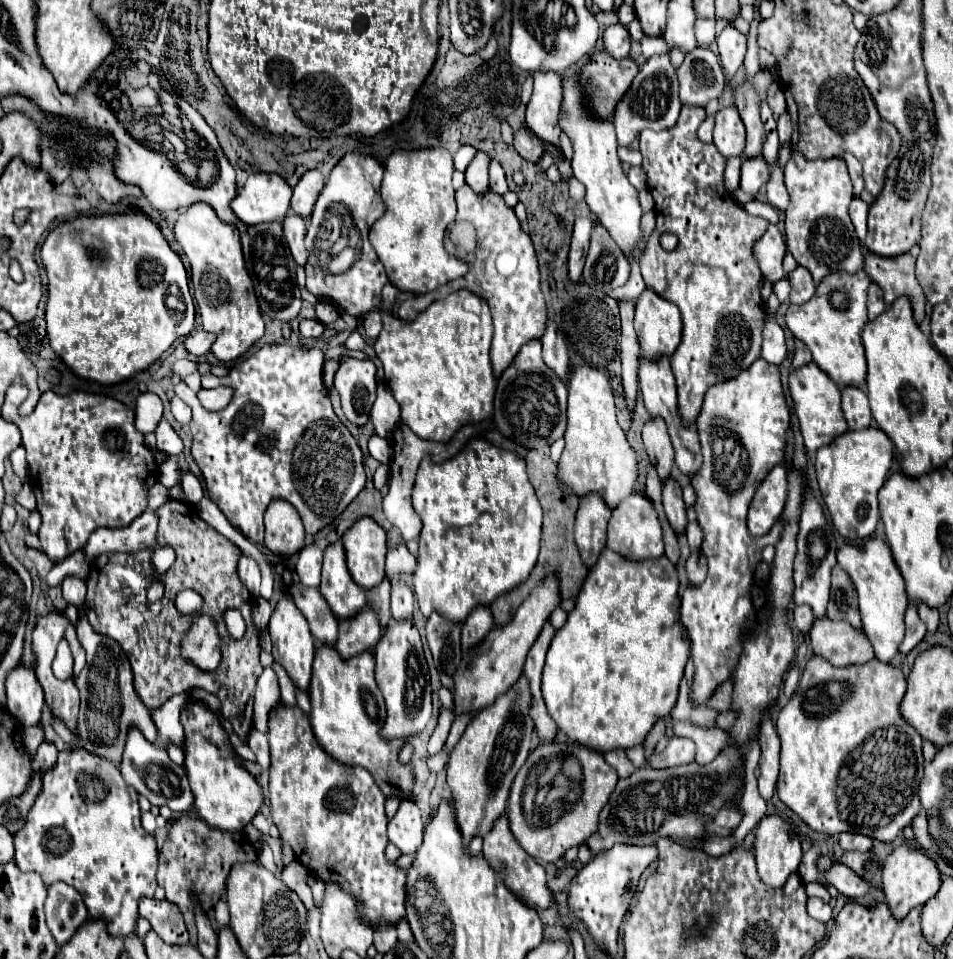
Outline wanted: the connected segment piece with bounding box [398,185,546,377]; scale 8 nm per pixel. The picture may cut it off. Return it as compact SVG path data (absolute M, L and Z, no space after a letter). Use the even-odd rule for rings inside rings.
M468 185L456 191L456 203L458 203L458 215L456 221L468 221L476 229L476 247L474 251L460 255L460 259L470 267L470 271L450 281L436 291L430 291L426 295L416 295L412 301L412 307L406 307L406 301L400 305L398 315L400 319L416 319L418 313L422 313L430 303L460 291L468 289L480 299L484 299L492 311L494 321L494 341L492 341L492 371L494 377L500 377L500 373L512 363L518 349L528 343L530 339L542 337L544 325L546 325L546 303L544 295L540 291L540 273L538 273L538 261L536 251L532 245L532 239L526 231L522 231L516 215L512 215L512 209L506 207L502 195L494 195L490 189L486 193L472 193Z

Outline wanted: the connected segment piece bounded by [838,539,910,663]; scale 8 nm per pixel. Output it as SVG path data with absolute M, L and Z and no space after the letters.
M870 539L862 547L844 545L842 549L838 549L838 565L852 577L856 585L860 615L866 627L866 637L876 651L876 659L882 663L890 663L904 639L902 619L910 601L906 599L906 585L902 581L898 565L894 563L894 557L890 555L888 543L884 539Z

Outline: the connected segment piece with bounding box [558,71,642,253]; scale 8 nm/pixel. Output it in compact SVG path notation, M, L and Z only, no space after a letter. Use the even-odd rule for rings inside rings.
M574 71L564 77L562 83L562 115L558 115L562 131L570 137L574 147L572 171L574 177L586 185L586 203L594 217L608 229L612 239L624 253L630 253L640 243L640 217L642 209L638 203L638 193L626 179L622 163L618 159L618 143L614 125L608 119L598 119L588 109L588 91L592 89L590 81L582 81L580 71Z

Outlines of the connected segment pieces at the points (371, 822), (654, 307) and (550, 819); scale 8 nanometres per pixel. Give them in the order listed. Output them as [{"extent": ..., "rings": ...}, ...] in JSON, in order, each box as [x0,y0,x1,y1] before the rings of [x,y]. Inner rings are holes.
[{"extent":[268,705,406,925],"rings":[[[278,705],[270,713],[268,723],[268,739],[270,739],[270,791],[268,801],[272,807],[272,819],[280,829],[282,841],[286,841],[296,857],[310,869],[312,875],[322,881],[334,881],[342,889],[350,891],[362,903],[362,915],[370,925],[376,923],[396,923],[404,917],[404,895],[406,895],[406,871],[398,869],[394,863],[388,863],[384,857],[384,849],[388,845],[386,835],[386,813],[384,801],[386,797],[374,783],[372,775],[360,767],[360,787],[340,787],[352,785],[352,769],[332,755],[328,755],[316,741],[308,715],[298,707]]]},{"extent":[634,287,682,355],"rings":[[[646,287],[636,301],[634,327],[644,355],[672,355],[680,343],[682,317],[676,305]]]},{"extent":[510,743,618,863],"rings":[[[546,743],[546,745],[540,745],[538,749],[534,749],[530,753],[526,765],[516,775],[516,781],[514,781],[512,791],[510,791],[510,829],[512,829],[514,837],[518,839],[518,843],[524,847],[524,851],[528,855],[532,855],[536,859],[542,859],[546,863],[558,861],[564,855],[566,849],[570,849],[574,845],[582,845],[598,829],[600,811],[610,801],[610,795],[612,795],[612,791],[616,787],[616,781],[618,781],[616,769],[612,765],[608,765],[600,753],[588,751],[588,749],[576,751],[572,747],[570,755],[578,757],[578,761],[582,763],[582,769],[584,769],[584,783],[582,783],[582,793],[584,795],[580,795],[580,799],[572,805],[572,809],[568,813],[562,813],[560,817],[554,817],[552,813],[540,813],[540,811],[538,811],[538,815],[526,815],[524,807],[522,807],[522,793],[524,793],[528,773],[536,765],[536,759],[560,757],[560,755],[568,755],[568,749],[562,749],[560,745],[554,745],[554,743]]]}]

